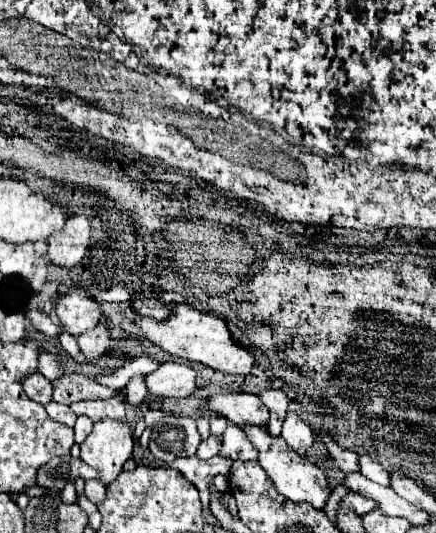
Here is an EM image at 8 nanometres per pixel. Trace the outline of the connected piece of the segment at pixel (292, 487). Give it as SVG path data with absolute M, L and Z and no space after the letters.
M244 426L242 430L246 432L248 440L256 446L256 450L258 450L258 462L268 472L268 476L274 482L274 486L278 488L278 492L282 492L288 500L308 502L316 510L324 512L326 500L332 494L332 488L330 488L330 482L328 482L326 474L318 466L314 466L310 460L306 460L298 452L294 452L280 436L274 438L268 432L264 432L260 426Z

